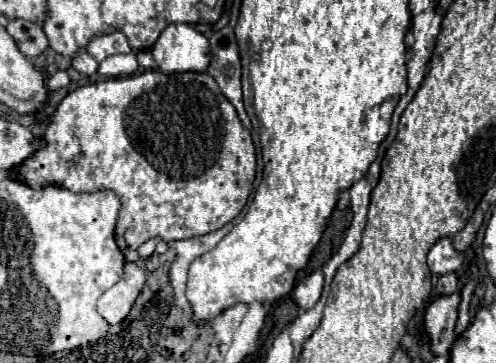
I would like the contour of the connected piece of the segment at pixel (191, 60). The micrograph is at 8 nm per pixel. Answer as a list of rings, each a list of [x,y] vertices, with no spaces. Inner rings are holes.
[[[186,23],[168,25],[152,45],[152,55],[162,73],[204,73],[210,65],[208,39]]]

